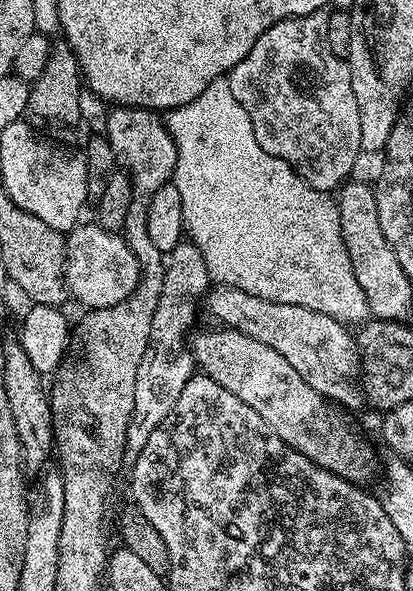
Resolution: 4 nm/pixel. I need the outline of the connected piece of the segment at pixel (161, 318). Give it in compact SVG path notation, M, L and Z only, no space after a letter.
M182 241L167 252L163 289L155 317L151 317L151 337L139 365L139 373L135 373L135 409L127 425L126 460L136 459L143 445L147 445L147 437L159 429L159 421L171 413L175 401L179 401L179 393L183 393L187 381L195 374L193 348L189 340L194 330L193 322L197 319L197 303L193 298L204 296L210 287L207 261L203 261L203 253L199 253L194 243Z

